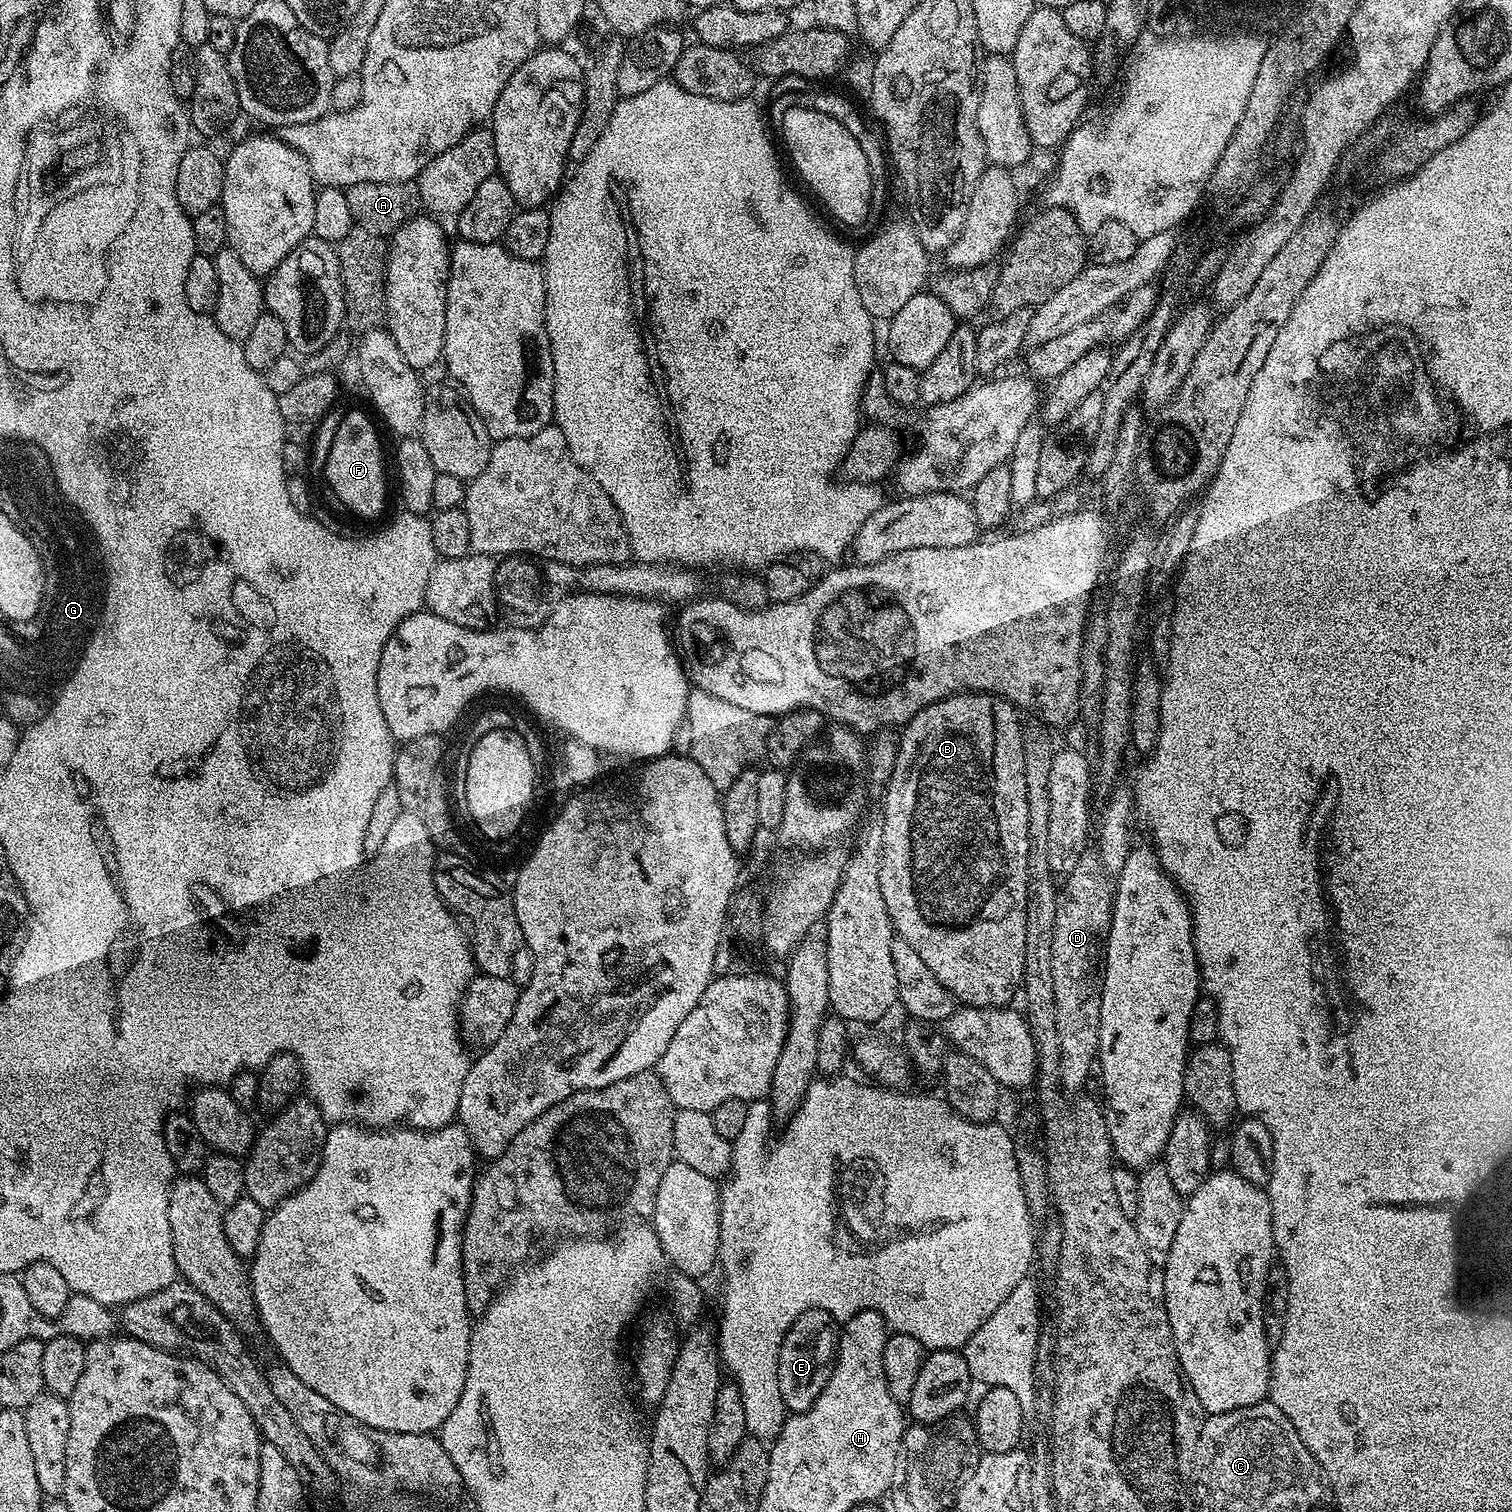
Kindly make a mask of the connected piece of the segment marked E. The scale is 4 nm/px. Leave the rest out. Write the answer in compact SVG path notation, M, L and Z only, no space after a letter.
M807 1308L798 1318L792 1320L790 1330L782 1338L782 1346L778 1350L778 1394L782 1394L782 1402L789 1413L805 1412L822 1394L824 1383L828 1381L828 1373L836 1359L838 1343L838 1322L832 1313L821 1308Z

